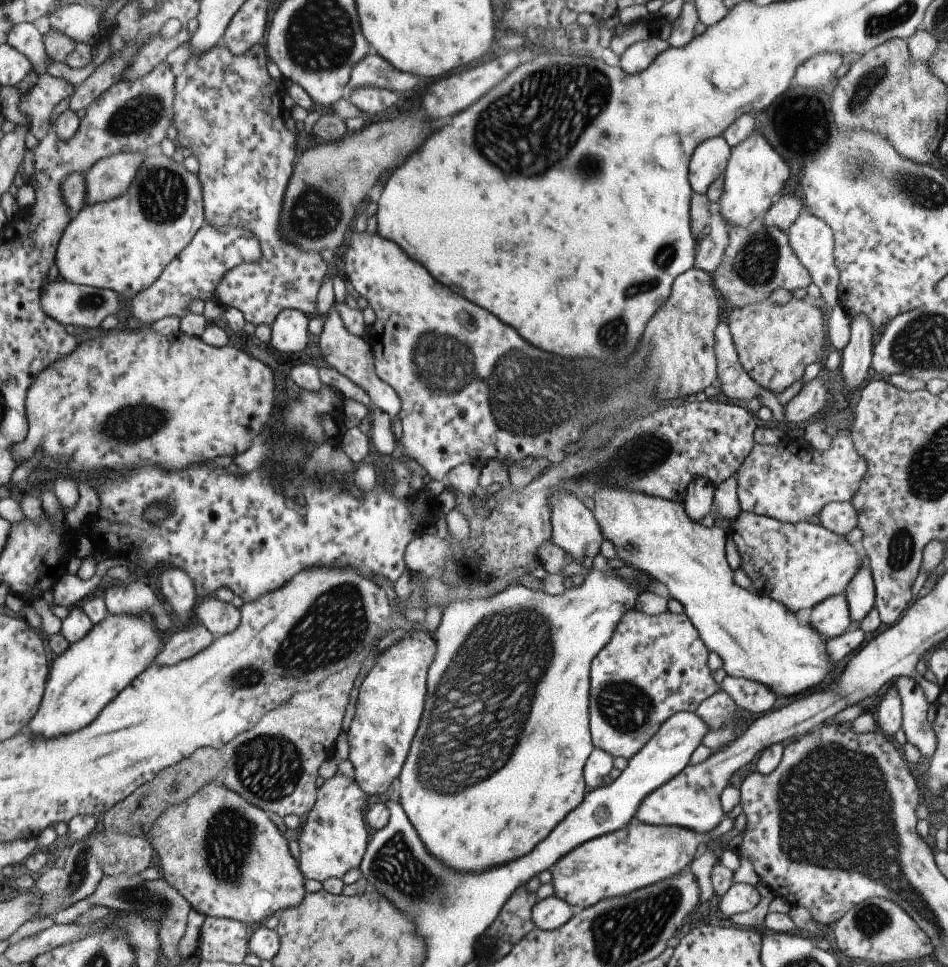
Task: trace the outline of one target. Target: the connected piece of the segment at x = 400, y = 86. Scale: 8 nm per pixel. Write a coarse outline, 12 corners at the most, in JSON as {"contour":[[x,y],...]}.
{"contour":[[374,51],[350,70],[347,91],[363,86],[405,92],[417,76]]}

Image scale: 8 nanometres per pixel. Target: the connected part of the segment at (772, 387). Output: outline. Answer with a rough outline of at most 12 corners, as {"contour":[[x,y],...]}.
{"contour":[[818,303],[723,315],[743,372],[774,394],[828,350]]}

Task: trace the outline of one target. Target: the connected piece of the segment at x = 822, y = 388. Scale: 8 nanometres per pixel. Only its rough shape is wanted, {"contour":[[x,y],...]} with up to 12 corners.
{"contour":[[814,377],[781,406],[797,426],[826,406],[827,384]]}

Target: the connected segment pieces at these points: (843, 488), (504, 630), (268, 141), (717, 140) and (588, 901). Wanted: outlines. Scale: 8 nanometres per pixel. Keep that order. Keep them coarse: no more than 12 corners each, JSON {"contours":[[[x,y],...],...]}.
{"contours":[[[847,433],[820,455],[754,444],[741,511],[795,524],[850,501],[867,464]],[[654,581],[446,602],[398,774],[455,872],[587,786],[589,666]],[[220,42],[175,78],[204,223],[261,258],[214,299],[253,324],[315,314],[327,272],[281,238],[295,162],[266,51]],[[722,135],[691,153],[687,182],[693,193],[724,173],[730,146]],[[627,822],[550,866],[575,909],[683,870],[709,834]]]}

